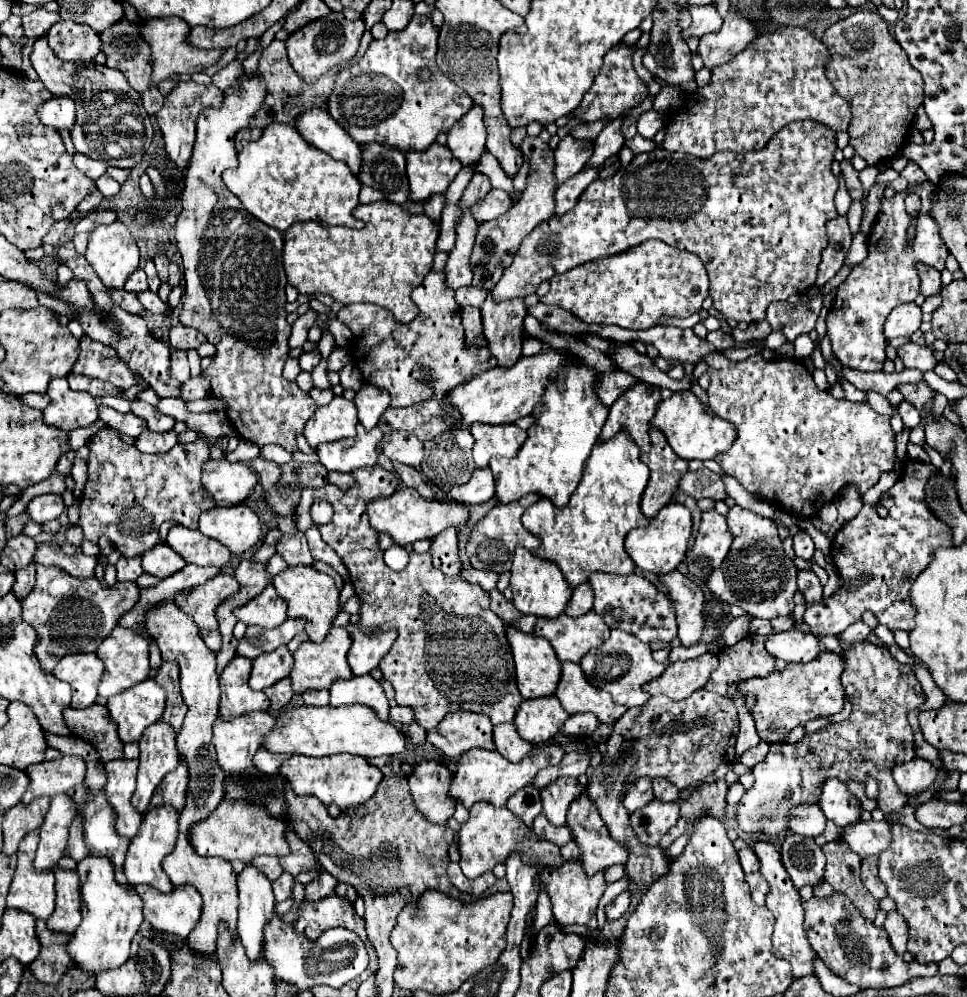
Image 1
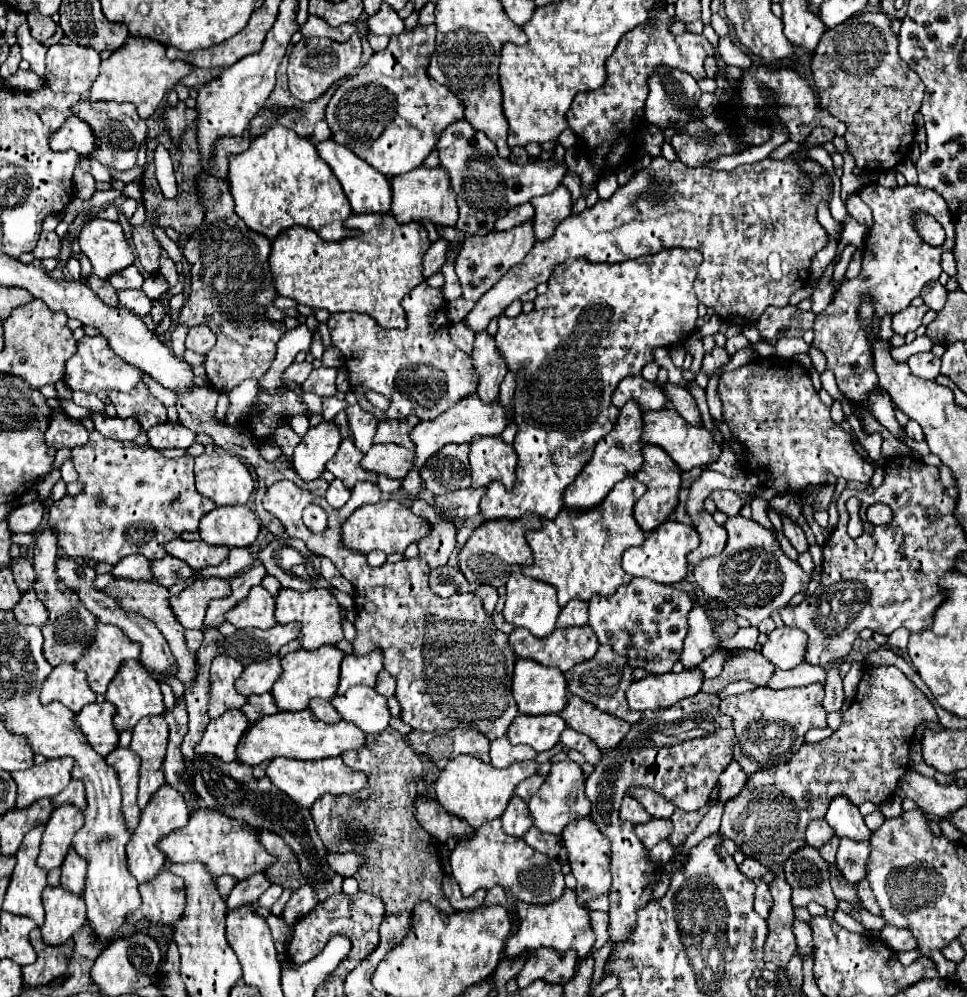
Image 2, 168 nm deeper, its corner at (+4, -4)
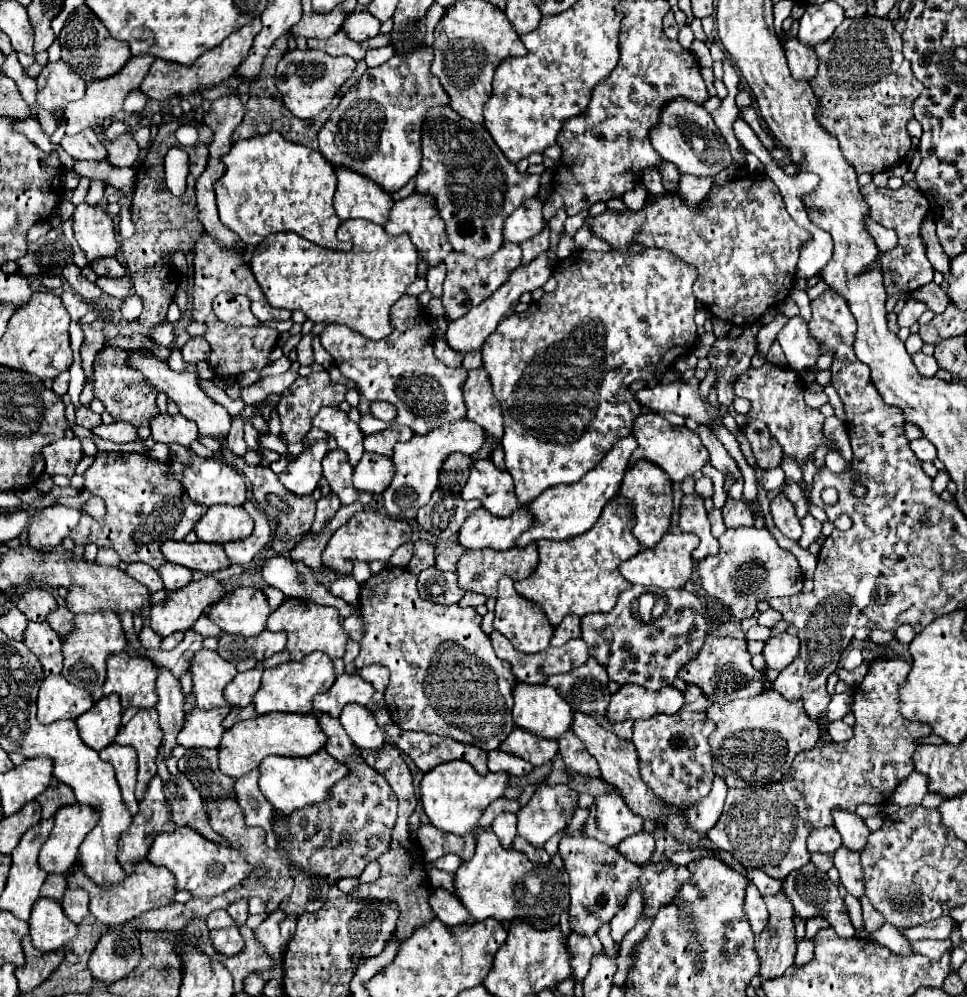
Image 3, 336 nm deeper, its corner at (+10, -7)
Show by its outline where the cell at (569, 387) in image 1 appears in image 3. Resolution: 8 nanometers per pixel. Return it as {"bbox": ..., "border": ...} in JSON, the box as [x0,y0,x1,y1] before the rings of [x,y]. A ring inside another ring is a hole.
{"bbox":[457,251,697,551],"border":[[[573,251],[567,259],[555,263],[553,277],[557,281],[555,291],[531,303],[527,311],[501,319],[497,331],[489,335],[481,349],[483,367],[491,377],[493,393],[503,409],[505,433],[501,447],[505,451],[505,467],[515,477],[519,509],[509,519],[497,519],[497,515],[489,515],[483,507],[471,511],[457,537],[467,549],[491,547],[505,551],[513,547],[513,539],[533,521],[525,507],[541,491],[559,483],[579,481],[603,459],[613,443],[631,433],[641,405],[631,397],[629,385],[637,379],[661,381],[673,361],[689,353],[697,339],[693,321],[695,295],[691,291],[697,269],[677,259],[671,251]]]}

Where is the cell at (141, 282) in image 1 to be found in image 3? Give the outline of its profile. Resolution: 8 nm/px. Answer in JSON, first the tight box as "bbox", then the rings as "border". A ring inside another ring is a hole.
{"bbox":[91,257,127,279],"border":[[[115,257],[97,259],[97,261],[93,261],[91,269],[97,273],[97,277],[113,277],[113,279],[121,279],[121,277],[127,275],[125,267],[123,267]]]}

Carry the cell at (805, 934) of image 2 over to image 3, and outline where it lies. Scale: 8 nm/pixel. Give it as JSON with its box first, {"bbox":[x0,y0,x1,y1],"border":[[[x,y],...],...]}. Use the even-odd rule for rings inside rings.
{"bbox":[783,863,857,939],"border":[[[807,863],[805,867],[801,867],[801,871],[789,873],[789,877],[783,881],[783,891],[785,891],[785,895],[789,897],[789,901],[793,903],[795,915],[797,915],[799,919],[807,921],[807,919],[811,919],[811,917],[825,917],[839,937],[851,939],[851,937],[857,935],[857,931],[855,931],[855,927],[851,925],[849,915],[847,915],[847,911],[845,911],[843,899],[839,897],[837,885],[831,883],[831,879],[829,879],[827,873],[823,873],[823,871],[819,871],[817,867],[813,867],[813,863]]]}

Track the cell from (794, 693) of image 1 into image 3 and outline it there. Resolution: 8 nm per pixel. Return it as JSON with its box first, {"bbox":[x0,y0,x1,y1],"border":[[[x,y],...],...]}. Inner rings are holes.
{"bbox":[707,691,819,787],"border":[[[763,691],[749,699],[737,699],[731,703],[713,703],[707,709],[707,717],[717,725],[709,737],[713,751],[713,771],[723,777],[729,787],[767,777],[779,781],[791,767],[797,753],[811,749],[819,741],[819,725],[805,715],[805,709],[797,699],[789,703],[777,691]]]}

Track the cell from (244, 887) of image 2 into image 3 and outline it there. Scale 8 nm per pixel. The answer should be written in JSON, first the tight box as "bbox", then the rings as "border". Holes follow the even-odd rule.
{"bbox":[227,899,247,925],"border":[[[237,899],[235,903],[231,903],[229,907],[227,907],[227,911],[229,911],[229,915],[233,917],[233,919],[237,919],[239,921],[239,925],[243,925],[245,923],[245,919],[247,919],[247,899]]]}

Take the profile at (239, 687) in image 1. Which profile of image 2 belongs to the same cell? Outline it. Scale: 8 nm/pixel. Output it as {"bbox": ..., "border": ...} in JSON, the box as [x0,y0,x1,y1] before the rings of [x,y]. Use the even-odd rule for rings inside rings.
{"bbox":[209,654,247,716],"border":[[[217,654],[211,664],[211,688],[209,688],[209,716],[221,716],[227,708],[241,708],[247,698],[235,692],[235,680],[243,672],[243,664],[227,654]]]}

